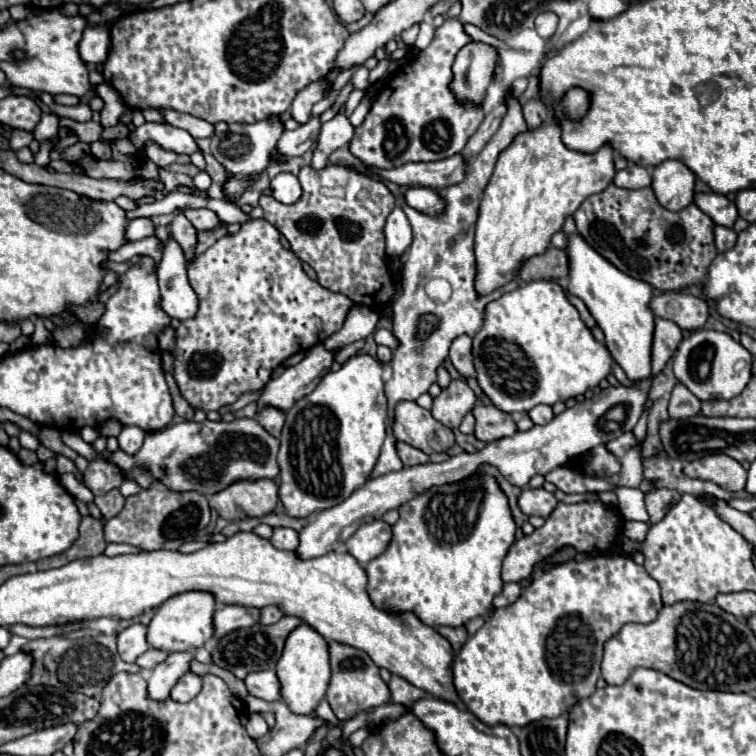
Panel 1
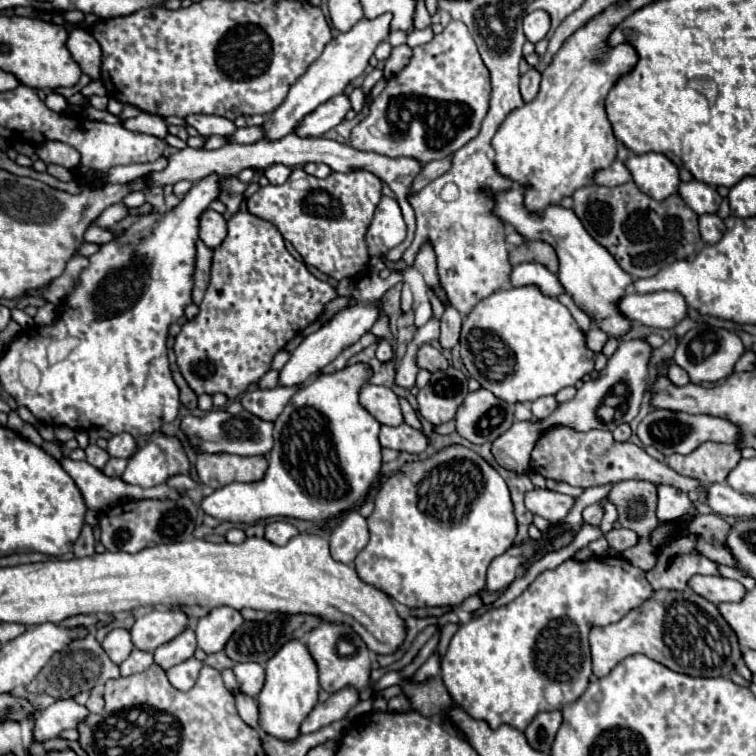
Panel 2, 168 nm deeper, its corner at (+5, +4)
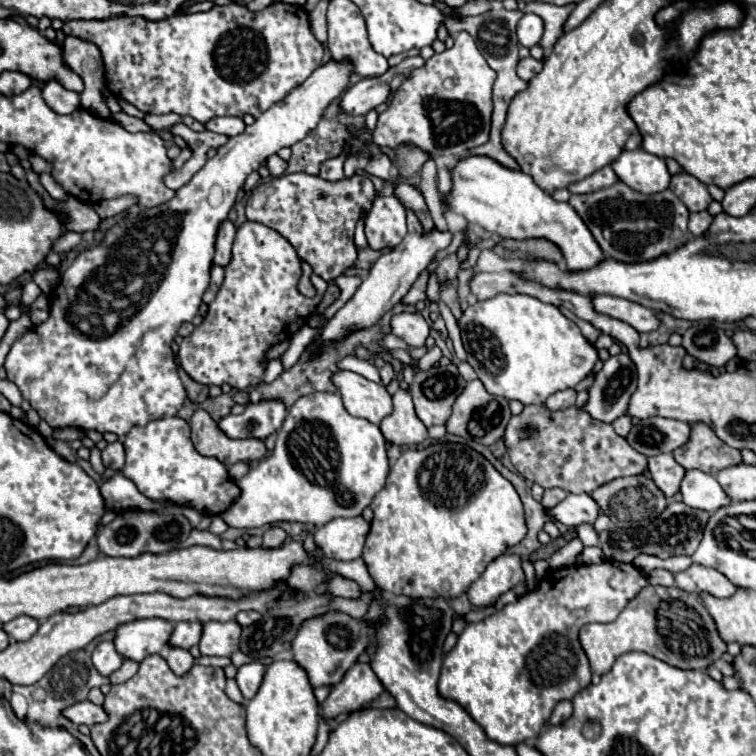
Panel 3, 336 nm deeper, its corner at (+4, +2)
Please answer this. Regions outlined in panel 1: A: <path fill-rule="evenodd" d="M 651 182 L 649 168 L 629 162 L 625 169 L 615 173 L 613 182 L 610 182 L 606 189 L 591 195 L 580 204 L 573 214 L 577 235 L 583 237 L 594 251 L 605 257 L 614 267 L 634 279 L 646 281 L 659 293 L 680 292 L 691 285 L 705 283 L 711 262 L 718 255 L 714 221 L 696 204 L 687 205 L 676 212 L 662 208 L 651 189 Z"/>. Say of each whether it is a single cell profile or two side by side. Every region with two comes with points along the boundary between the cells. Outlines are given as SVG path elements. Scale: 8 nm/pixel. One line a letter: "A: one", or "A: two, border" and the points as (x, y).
A: two, border (612, 182), (623, 188), (650, 187)

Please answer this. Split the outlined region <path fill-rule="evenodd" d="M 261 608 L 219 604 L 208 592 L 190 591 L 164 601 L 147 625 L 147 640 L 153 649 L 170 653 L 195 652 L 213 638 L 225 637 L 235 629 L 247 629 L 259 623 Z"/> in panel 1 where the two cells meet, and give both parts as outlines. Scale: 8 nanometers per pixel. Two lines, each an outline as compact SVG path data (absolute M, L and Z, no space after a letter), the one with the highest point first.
M190 591L164 601L147 625L147 640L153 649L170 653L195 652L215 638L214 615L218 602L208 592Z
M217 604L214 615L215 638L225 637L235 629L247 629L259 623L261 608L247 608L242 605Z

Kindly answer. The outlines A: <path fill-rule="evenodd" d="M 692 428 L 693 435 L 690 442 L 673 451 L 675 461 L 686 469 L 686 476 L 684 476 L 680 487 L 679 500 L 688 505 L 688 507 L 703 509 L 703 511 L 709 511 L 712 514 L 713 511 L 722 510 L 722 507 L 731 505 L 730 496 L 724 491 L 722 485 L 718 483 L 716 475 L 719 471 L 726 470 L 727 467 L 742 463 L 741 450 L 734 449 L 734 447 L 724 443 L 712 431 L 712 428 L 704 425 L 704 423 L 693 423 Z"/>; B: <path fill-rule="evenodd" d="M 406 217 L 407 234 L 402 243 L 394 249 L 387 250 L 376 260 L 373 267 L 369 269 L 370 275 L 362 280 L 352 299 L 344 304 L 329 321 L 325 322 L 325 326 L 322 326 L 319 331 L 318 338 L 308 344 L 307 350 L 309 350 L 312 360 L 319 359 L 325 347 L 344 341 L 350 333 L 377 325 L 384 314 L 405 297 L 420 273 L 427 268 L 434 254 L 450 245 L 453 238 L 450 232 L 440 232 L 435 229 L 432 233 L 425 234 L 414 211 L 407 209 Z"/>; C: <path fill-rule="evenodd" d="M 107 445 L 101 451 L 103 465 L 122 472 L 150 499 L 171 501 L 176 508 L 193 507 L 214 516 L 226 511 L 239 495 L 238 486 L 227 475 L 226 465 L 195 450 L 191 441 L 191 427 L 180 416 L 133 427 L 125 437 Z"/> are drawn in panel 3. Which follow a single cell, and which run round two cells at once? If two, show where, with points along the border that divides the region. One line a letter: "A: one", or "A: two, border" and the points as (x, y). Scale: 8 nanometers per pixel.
A: two, border (686, 471), (699, 469), (715, 476)
B: one
C: two, border (121, 439), (124, 450), (124, 463), (120, 469), (121, 471)

